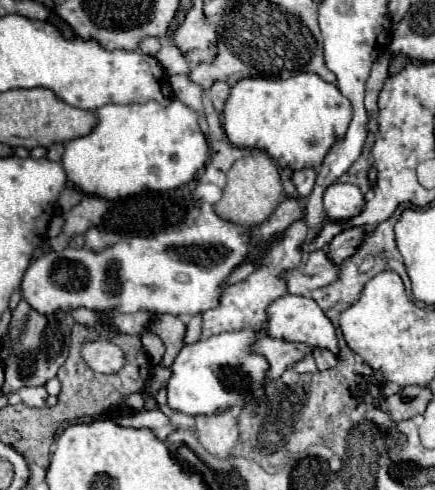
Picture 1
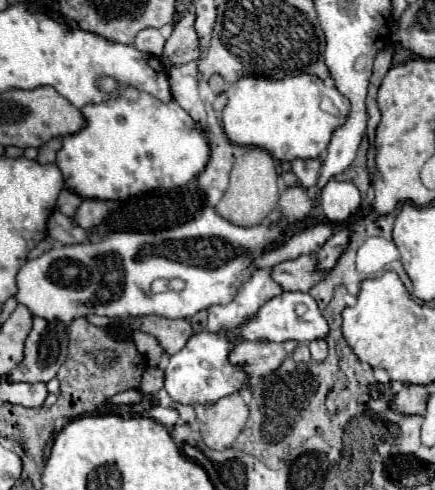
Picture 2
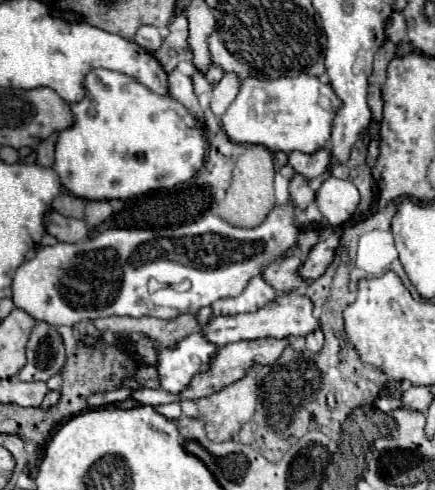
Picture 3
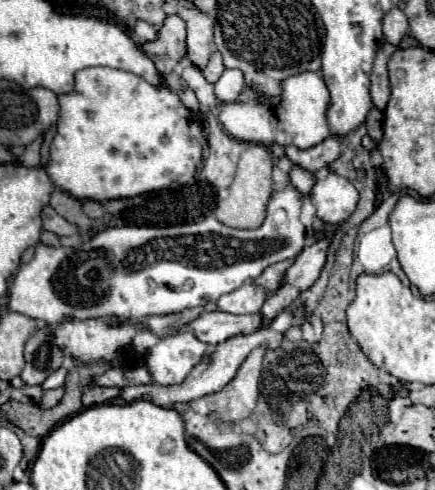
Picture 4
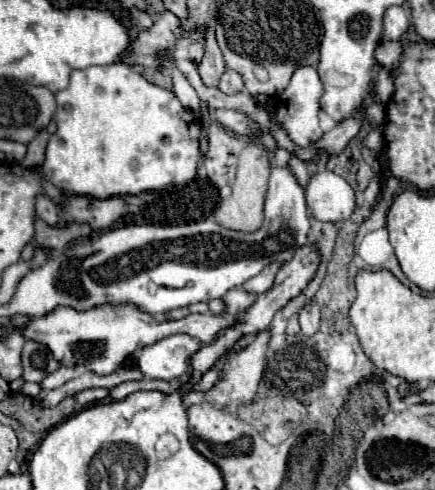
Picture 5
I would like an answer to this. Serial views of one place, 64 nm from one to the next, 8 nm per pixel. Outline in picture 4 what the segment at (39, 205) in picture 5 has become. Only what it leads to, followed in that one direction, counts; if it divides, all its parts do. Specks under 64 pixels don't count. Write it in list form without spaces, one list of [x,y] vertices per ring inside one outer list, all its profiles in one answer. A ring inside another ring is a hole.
[[[46,204],[42,208],[42,222],[44,222],[46,230],[50,230],[50,232],[54,232],[58,236],[72,236],[72,234],[78,232],[76,226],[68,224],[60,214],[56,214],[56,210],[50,204]]]

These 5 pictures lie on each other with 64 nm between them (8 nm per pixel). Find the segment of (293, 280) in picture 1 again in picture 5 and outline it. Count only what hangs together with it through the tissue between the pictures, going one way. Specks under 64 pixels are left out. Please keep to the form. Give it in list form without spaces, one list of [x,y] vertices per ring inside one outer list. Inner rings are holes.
[[[272,262],[272,264],[268,264],[260,274],[252,276],[252,280],[246,280],[240,288],[242,288],[244,292],[248,292],[248,294],[264,294],[266,290],[272,288],[272,284],[274,284],[274,276],[276,276],[278,268],[280,268],[280,262]]]

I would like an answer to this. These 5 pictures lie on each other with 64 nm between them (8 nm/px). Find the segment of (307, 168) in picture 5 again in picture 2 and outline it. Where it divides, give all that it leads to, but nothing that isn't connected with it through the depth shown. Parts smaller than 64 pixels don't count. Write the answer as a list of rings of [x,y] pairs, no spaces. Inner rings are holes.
[[[300,184],[286,188],[286,192],[280,196],[280,216],[286,218],[286,222],[296,222],[308,216],[312,208],[312,198],[308,196],[306,188],[300,188]]]

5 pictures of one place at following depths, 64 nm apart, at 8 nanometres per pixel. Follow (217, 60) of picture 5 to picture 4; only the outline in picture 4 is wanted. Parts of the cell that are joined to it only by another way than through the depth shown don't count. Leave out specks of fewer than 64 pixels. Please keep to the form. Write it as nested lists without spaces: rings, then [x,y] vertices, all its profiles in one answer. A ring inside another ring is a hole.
[[[212,50],[212,56],[210,56],[210,60],[208,60],[206,68],[202,70],[202,74],[204,74],[204,78],[206,78],[210,84],[214,84],[214,82],[218,82],[218,78],[222,76],[222,72],[224,72],[222,56],[220,56],[220,52]]]

